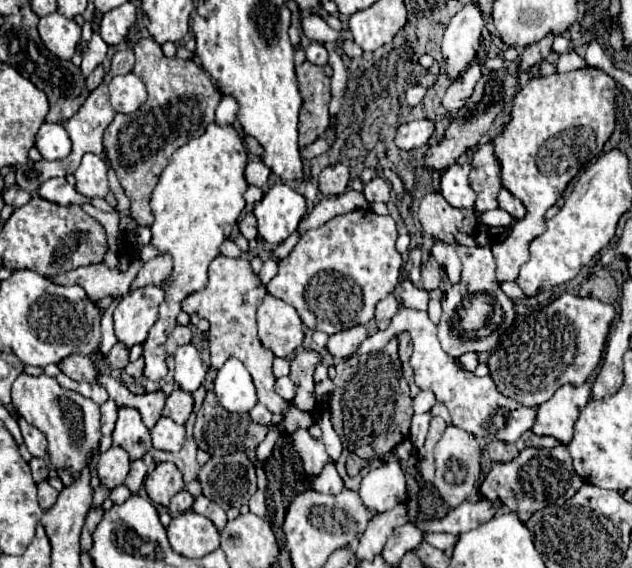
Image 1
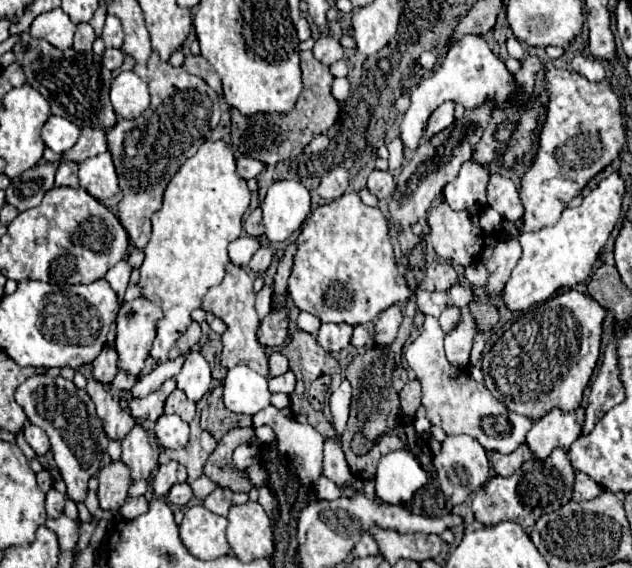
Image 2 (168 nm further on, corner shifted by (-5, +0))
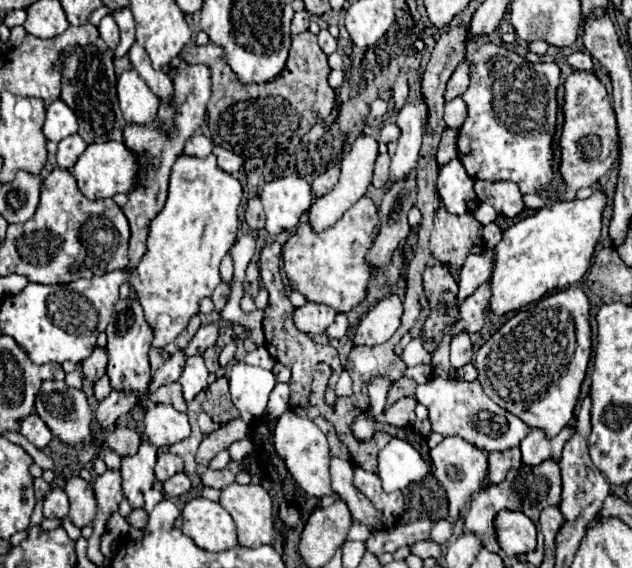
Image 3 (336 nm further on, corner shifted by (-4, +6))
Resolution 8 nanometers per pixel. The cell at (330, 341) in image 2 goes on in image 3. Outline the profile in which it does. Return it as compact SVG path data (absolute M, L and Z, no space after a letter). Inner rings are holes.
M306 302L304 308L294 310L294 324L298 330L302 330L306 334L322 336L326 332L326 328L334 322L336 314L338 312L334 308L328 308L324 304Z

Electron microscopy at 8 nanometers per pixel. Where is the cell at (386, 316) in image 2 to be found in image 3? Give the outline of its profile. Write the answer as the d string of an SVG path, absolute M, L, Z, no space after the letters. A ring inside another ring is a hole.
M396 294L380 300L360 322L354 344L366 344L366 346L378 346L384 344L400 326L402 316L402 302Z

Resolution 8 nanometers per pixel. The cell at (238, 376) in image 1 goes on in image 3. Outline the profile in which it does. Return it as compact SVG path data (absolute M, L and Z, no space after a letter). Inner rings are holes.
M234 362L228 370L230 398L240 410L240 418L246 424L260 420L268 404L268 396L276 386L276 378L270 370L250 366L246 362Z

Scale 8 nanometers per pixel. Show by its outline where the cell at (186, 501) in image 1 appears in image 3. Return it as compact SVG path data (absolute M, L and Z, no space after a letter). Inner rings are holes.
M178 472L176 476L172 476L172 478L168 478L164 482L164 494L166 496L172 496L172 498L182 496L188 490L190 490L190 480L188 480L188 476L184 472Z

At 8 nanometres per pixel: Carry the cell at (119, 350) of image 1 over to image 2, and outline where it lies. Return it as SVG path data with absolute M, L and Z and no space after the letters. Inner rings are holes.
M105 346L93 360L93 378L101 384L109 384L117 374L117 352L113 346Z

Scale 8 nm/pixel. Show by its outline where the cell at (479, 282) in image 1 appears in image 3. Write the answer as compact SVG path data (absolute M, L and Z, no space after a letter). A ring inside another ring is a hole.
M466 332L456 334L450 344L450 364L454 368L460 368L460 366L472 362L472 358L474 358L474 352L470 348L470 336Z

